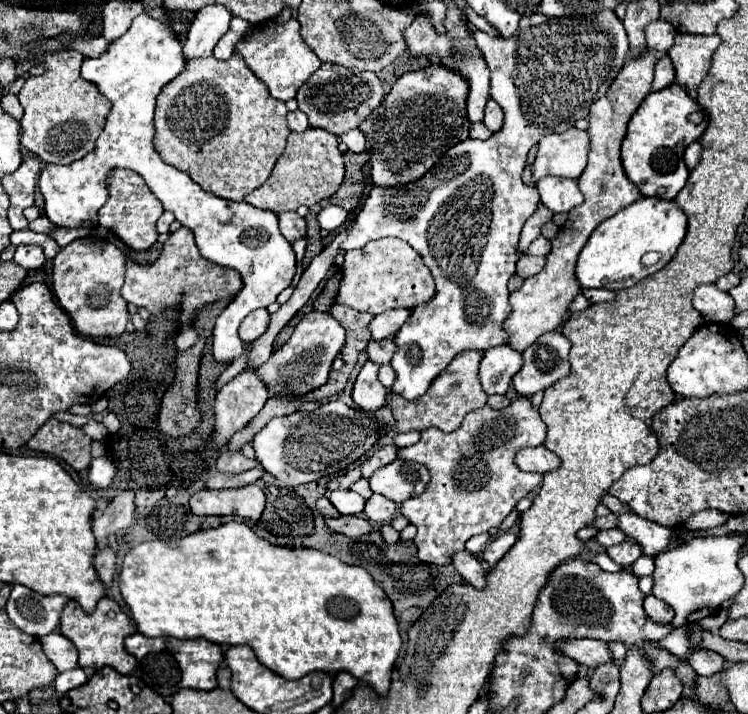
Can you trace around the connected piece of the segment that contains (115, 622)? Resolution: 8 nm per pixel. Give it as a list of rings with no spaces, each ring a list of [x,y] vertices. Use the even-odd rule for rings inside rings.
[[[102,598],[92,614],[84,614],[82,608],[74,600],[68,600],[68,604],[62,610],[62,618],[60,618],[60,632],[68,640],[72,640],[74,646],[78,648],[80,668],[100,670],[104,666],[112,666],[120,674],[130,674],[136,666],[136,658],[124,650],[124,638],[136,632],[134,620],[112,598]]]

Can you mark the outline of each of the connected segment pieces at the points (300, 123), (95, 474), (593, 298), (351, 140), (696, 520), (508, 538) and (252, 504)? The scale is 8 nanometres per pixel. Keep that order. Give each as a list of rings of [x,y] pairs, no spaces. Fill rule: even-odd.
[[[296,110],[296,112],[290,112],[288,114],[288,126],[290,126],[290,130],[294,130],[294,132],[304,132],[304,130],[308,130],[308,118],[306,118],[306,114],[304,112],[300,112],[300,110]]]
[[[100,456],[100,458],[94,458],[92,460],[88,478],[94,484],[94,488],[108,488],[112,484],[114,474],[116,474],[114,464],[106,456]]]
[[[586,290],[582,292],[590,304],[600,304],[600,302],[614,302],[614,292],[608,290]]]
[[[358,128],[348,130],[346,134],[342,134],[342,136],[340,136],[340,140],[342,140],[342,142],[344,142],[352,152],[362,153],[366,150],[365,137],[362,136],[362,132],[360,132]]]
[[[704,510],[704,512],[692,514],[692,516],[684,522],[684,528],[686,528],[686,530],[708,530],[708,528],[722,526],[726,520],[728,520],[728,516],[726,516],[724,512]]]
[[[504,532],[500,534],[496,540],[492,540],[486,550],[484,550],[484,560],[490,564],[490,566],[496,566],[504,556],[506,552],[516,544],[516,536],[512,532]]]
[[[258,484],[230,490],[200,490],[190,496],[190,510],[196,516],[226,516],[236,514],[248,520],[258,520],[264,510],[264,490]]]

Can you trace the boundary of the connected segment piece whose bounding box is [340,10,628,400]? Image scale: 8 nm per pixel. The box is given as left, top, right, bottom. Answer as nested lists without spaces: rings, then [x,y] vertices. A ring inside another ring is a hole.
[[[604,10],[588,18],[546,18],[542,14],[532,14],[522,18],[514,38],[502,38],[500,34],[490,36],[480,30],[474,34],[474,38],[492,70],[490,98],[496,100],[504,110],[502,128],[488,140],[466,138],[464,142],[458,142],[422,178],[408,186],[398,184],[396,188],[372,188],[362,210],[356,214],[346,240],[340,246],[342,250],[350,250],[362,248],[366,242],[378,240],[382,236],[404,238],[416,252],[420,252],[424,264],[430,268],[436,280],[434,298],[422,306],[416,306],[410,318],[402,324],[402,330],[398,330],[394,336],[396,352],[390,364],[396,372],[396,380],[392,390],[408,400],[422,396],[430,382],[450,364],[458,352],[488,350],[506,342],[508,334],[502,330],[502,322],[510,314],[508,280],[514,274],[518,260],[518,238],[524,222],[532,216],[540,202],[538,190],[530,190],[520,178],[528,150],[542,136],[538,142],[536,160],[532,164],[534,182],[548,174],[578,178],[586,168],[590,138],[586,132],[572,126],[576,120],[586,118],[590,106],[606,94],[616,76],[616,64],[620,70],[628,54],[626,30],[612,10]]]

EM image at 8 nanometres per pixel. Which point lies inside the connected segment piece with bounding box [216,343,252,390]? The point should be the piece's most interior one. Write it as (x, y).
(235, 368)

